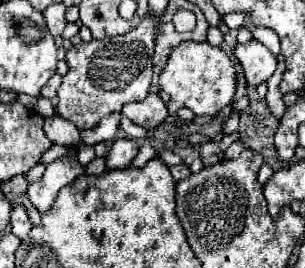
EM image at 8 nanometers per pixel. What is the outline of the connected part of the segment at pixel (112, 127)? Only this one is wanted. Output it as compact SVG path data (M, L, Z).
M114 112L110 116L104 116L94 128L86 130L86 132L80 132L84 144L96 144L96 142L104 142L104 140L112 140L116 136L116 130L120 126L120 112Z

